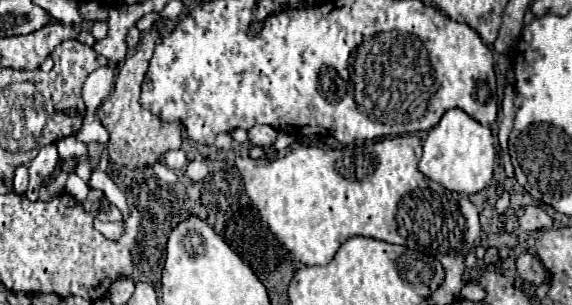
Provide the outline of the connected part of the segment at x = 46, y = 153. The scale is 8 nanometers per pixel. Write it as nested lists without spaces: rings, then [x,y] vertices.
[[[46,145],[40,149],[40,153],[34,157],[34,161],[31,161],[30,167],[30,185],[28,185],[28,191],[26,191],[26,197],[30,201],[36,201],[38,199],[38,189],[40,189],[44,179],[48,175],[52,175],[52,171],[56,169],[58,165],[58,151],[56,151],[56,145]]]

